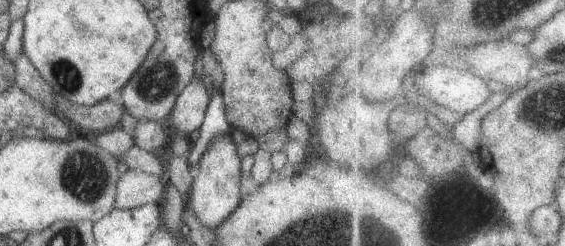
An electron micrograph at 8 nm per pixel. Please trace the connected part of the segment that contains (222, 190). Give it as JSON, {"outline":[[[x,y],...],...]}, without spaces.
{"outline":[[[231,133],[216,135],[196,165],[196,175],[191,186],[188,204],[193,213],[201,220],[201,224],[212,230],[224,219],[227,219],[238,208],[242,200],[240,195],[240,179],[242,178],[240,161],[242,156],[238,155],[236,148]]]}

